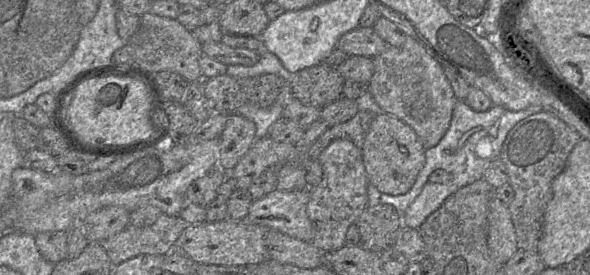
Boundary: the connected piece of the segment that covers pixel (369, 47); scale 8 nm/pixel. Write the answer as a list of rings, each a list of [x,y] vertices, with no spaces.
[[[357,27],[344,34],[337,42],[337,49],[349,56],[375,57],[383,53],[387,43],[374,31],[373,27]]]

